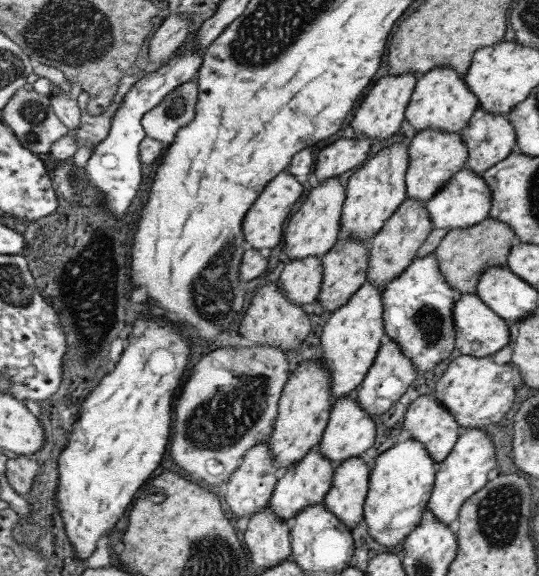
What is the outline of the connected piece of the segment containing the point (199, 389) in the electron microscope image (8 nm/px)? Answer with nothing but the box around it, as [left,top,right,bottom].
[168,343,292,486]

